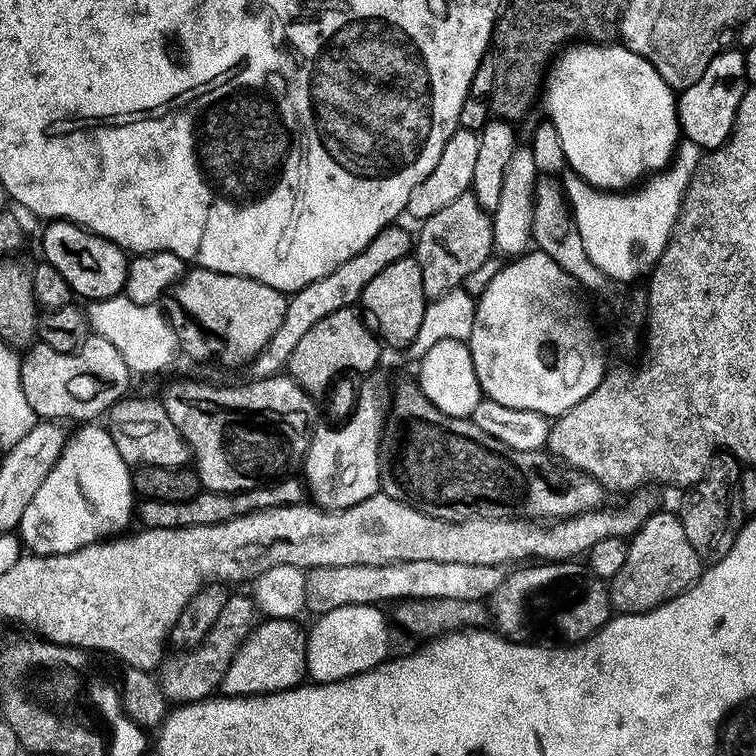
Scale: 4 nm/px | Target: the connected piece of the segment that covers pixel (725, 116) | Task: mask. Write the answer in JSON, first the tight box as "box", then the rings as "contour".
{"box":[676,47,750,150],"contour":[[[725,47],[702,70],[702,78],[694,82],[694,86],[683,89],[676,101],[676,117],[680,120],[680,131],[683,139],[694,143],[701,150],[720,148],[728,142],[728,136],[734,126],[734,118],[738,114],[738,106],[750,85],[746,78],[746,62],[744,53],[738,47]]]}

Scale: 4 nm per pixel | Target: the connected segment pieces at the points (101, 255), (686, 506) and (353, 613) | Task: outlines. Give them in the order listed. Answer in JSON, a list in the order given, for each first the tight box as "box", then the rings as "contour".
[{"box":[40,220,130,302],"contour":[[[49,220],[43,227],[44,233],[40,236],[43,259],[62,274],[77,297],[85,296],[88,302],[95,302],[110,300],[123,293],[130,259],[125,249],[72,220]]]},{"box":[678,455,746,562],"contour":[[[717,455],[708,463],[708,469],[697,484],[687,485],[683,489],[684,497],[680,500],[678,515],[690,546],[704,562],[715,562],[726,558],[744,527],[746,513],[742,506],[740,493],[740,473],[742,465],[734,456]]]},{"box":[307,604,392,684],"contour":[[[375,604],[362,606],[338,606],[338,610],[330,610],[319,617],[308,638],[308,670],[307,675],[315,683],[329,684],[335,680],[345,680],[389,659],[392,648],[392,632],[388,629],[388,620],[384,617],[385,609]]]}]

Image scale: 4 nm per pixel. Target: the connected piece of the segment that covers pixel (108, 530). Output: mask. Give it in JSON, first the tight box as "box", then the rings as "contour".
{"box":[18,423,134,554],"contour":[[[85,423],[67,437],[61,456],[26,506],[18,536],[29,553],[70,554],[123,533],[127,529],[124,527],[134,520],[133,469],[118,454],[107,427],[98,425]]]}

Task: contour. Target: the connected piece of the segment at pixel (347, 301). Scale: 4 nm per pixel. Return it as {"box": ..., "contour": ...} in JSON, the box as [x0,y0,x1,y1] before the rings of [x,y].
{"box":[250,222,413,378],"contour":[[[396,222],[389,224],[361,252],[354,254],[354,258],[339,264],[330,274],[326,274],[326,278],[318,278],[314,282],[310,282],[310,286],[302,286],[302,290],[288,296],[286,318],[282,318],[282,326],[278,326],[274,338],[270,338],[267,346],[252,359],[250,371],[252,371],[253,377],[263,378],[277,375],[287,365],[290,354],[294,354],[294,346],[298,346],[300,339],[317,322],[322,322],[322,318],[326,318],[326,314],[334,314],[334,310],[359,305],[360,295],[366,290],[366,282],[370,282],[370,278],[374,278],[374,274],[386,270],[386,266],[390,266],[390,262],[398,262],[398,258],[409,255],[413,251],[413,233],[408,233],[406,229],[399,228],[398,225],[399,223]]]}

